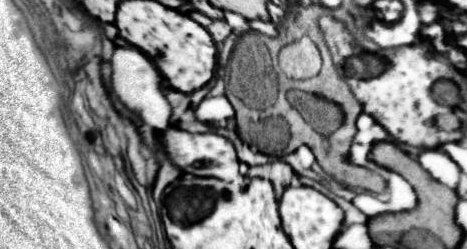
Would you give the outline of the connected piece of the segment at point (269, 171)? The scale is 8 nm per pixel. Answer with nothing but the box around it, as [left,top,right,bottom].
[239,159,293,199]

